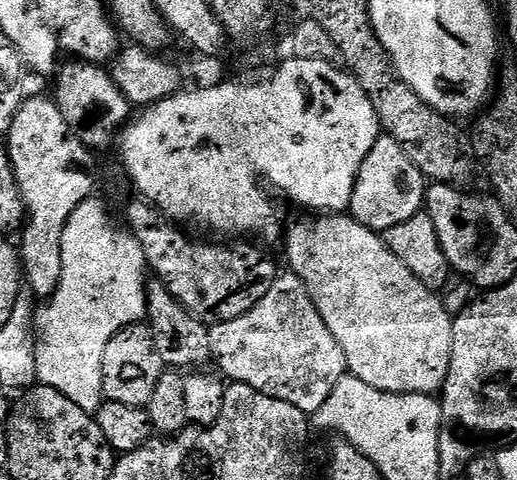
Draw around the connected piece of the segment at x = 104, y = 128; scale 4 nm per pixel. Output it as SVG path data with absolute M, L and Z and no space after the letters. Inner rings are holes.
M67 60L58 67L53 81L55 107L61 112L61 116L65 116L65 124L69 124L72 132L92 151L99 152L102 146L109 145L111 137L113 142L132 117L131 101L123 95L121 88L117 88L110 73L102 65L82 60Z

